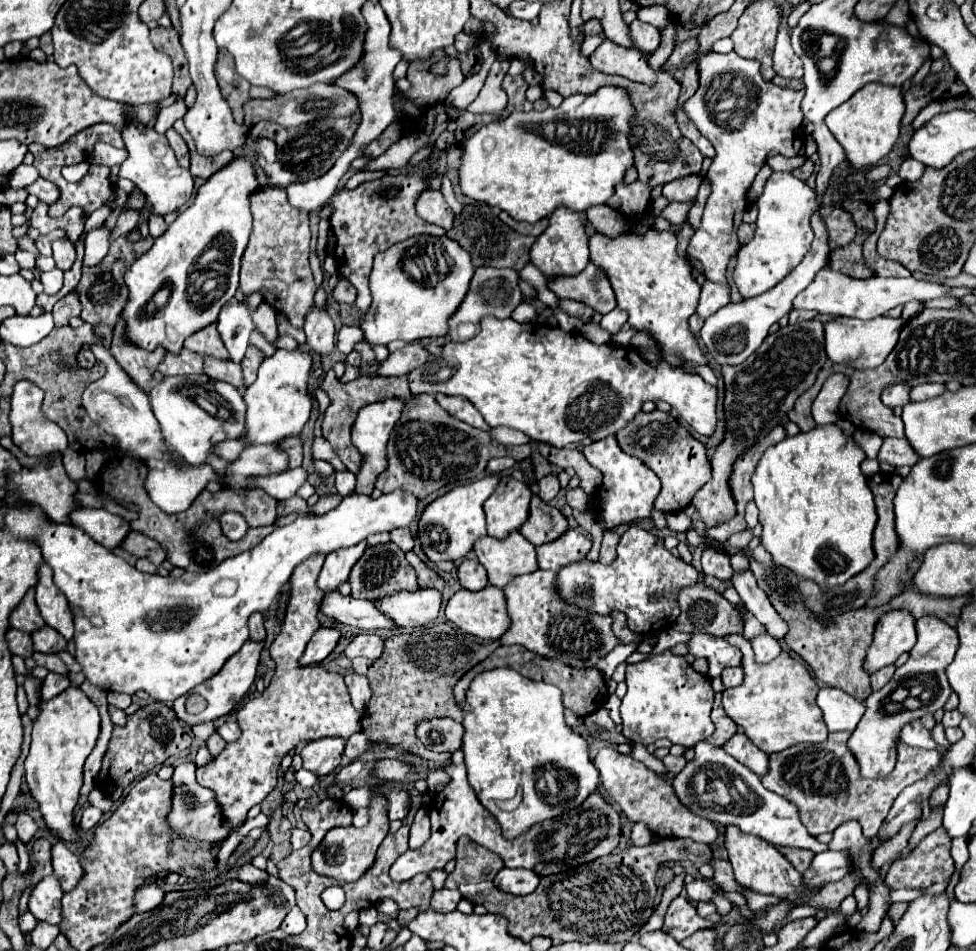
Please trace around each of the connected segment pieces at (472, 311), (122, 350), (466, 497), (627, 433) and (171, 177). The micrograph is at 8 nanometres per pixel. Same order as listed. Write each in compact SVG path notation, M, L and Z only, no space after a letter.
M476 268L462 306L448 320L446 336L454 342L466 342L478 334L482 318L486 318L486 316L492 316L498 320L510 318L512 312L516 310L516 306L520 306L522 302L524 302L524 296L520 290L520 276L516 270L512 270L512 268L500 268L500 270L498 268Z
M118 318L118 324L114 328L112 336L112 346L110 346L112 356L116 362L128 372L128 376L148 392L146 382L150 380L152 372L164 358L164 348L156 346L156 350L140 350L140 346L132 346L128 338L124 338L124 318Z
M484 476L480 480L460 484L424 508L418 520L418 540L422 544L424 554L432 562L460 560L472 550L472 544L476 538L486 536L486 520L484 520L482 502L494 492L496 484L498 484L496 476Z
M660 410L648 414L640 412L628 426L624 426L616 434L616 438L624 452L644 460L646 466L650 466L662 480L662 490L654 502L656 510L660 512L684 510L690 504L694 492L712 478L704 444L692 438L690 432L684 426L680 426L678 420L674 420L670 414L664 414Z
M128 124L122 130L122 138L128 150L128 158L120 166L120 178L132 180L144 194L148 204L154 208L154 214L168 214L180 206L184 206L192 192L194 192L194 180L190 170L184 170L178 166L172 148L168 146L168 140L164 134L158 134L156 130L140 124Z

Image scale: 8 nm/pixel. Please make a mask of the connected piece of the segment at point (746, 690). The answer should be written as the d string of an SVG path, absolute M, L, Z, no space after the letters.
M730 634L728 642L738 646L744 654L742 664L746 678L736 688L726 688L722 694L722 704L726 714L738 724L738 728L766 754L780 752L798 742L824 742L828 736L822 712L816 708L816 692L820 690L816 680L808 674L806 666L792 660L788 652L782 652L774 662L766 666L754 664L750 642L740 634Z

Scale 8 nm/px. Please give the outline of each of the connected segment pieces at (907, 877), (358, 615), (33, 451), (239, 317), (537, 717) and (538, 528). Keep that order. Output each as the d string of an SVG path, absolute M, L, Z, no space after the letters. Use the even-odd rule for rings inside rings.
M940 826L934 832L930 832L928 836L924 836L920 840L920 844L906 858L894 860L890 864L890 870L888 870L888 876L886 876L886 886L890 890L898 890L898 888L928 888L930 884L950 880L952 874L956 872L954 860L950 856L950 840L952 838L948 838L948 832L944 830L944 826Z
M338 590L324 594L320 610L330 618L360 630L378 630L378 628L396 630L398 628L386 614L380 614L380 610L376 610L376 606L370 600L356 600L352 596L342 596Z
M20 380L16 386L14 386L14 394L12 394L12 412L10 412L10 422L12 422L12 442L26 454L26 456L44 456L44 454L50 454L50 452L62 452L64 454L64 468L68 472L68 476L76 482L76 480L82 480L86 478L86 472L84 472L84 454L78 454L74 450L68 448L68 442L66 442L66 434L64 430L50 422L48 418L44 418L44 414L40 412L40 404L42 404L42 398L44 398L44 392L34 384L34 382L28 382L28 380Z
M258 294L248 296L248 304L226 304L220 310L218 326L226 326L226 348L234 362L244 358L248 348L248 336L254 330L254 322L250 320L250 310L262 302Z
M494 668L472 680L462 712L462 724L466 728L462 750L464 764L468 768L468 782L474 792L478 792L480 802L498 820L504 838L516 838L516 834L528 832L534 824L580 806L598 790L600 776L588 756L586 740L566 726L562 692L556 686L532 682L512 668ZM496 762L504 762L500 764L500 770L516 772L516 782L522 784L524 798L514 812L500 810L494 800L490 800L488 790L492 788L486 784L482 786L484 766Z
M532 494L530 516L528 516L528 522L520 526L520 534L526 540L530 540L534 546L540 546L544 542L558 538L566 530L568 530L566 516L558 508L542 502L536 494Z

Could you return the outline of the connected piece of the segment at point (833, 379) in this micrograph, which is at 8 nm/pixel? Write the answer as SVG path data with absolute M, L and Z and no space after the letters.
M832 374L826 384L822 386L820 394L816 396L812 404L812 416L816 426L826 426L838 420L838 402L844 396L844 390L848 386L848 378L844 374Z

